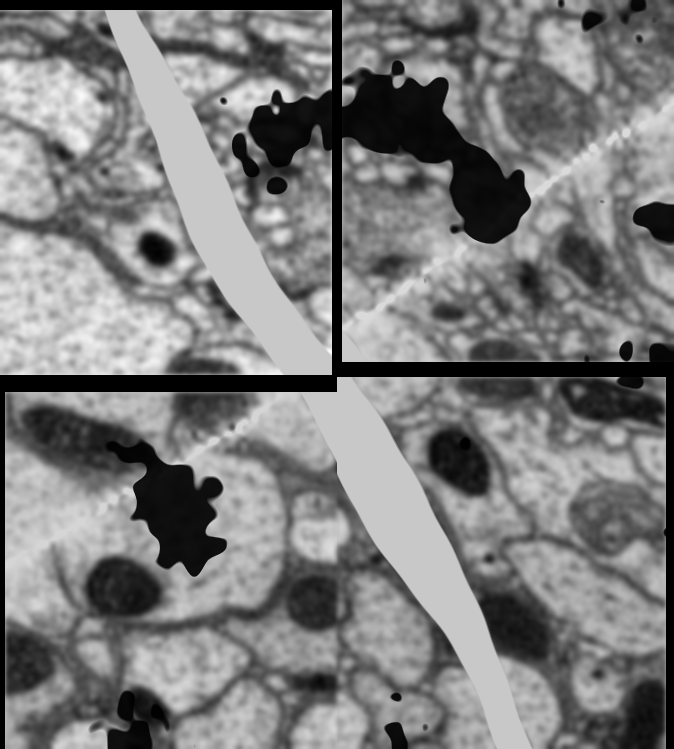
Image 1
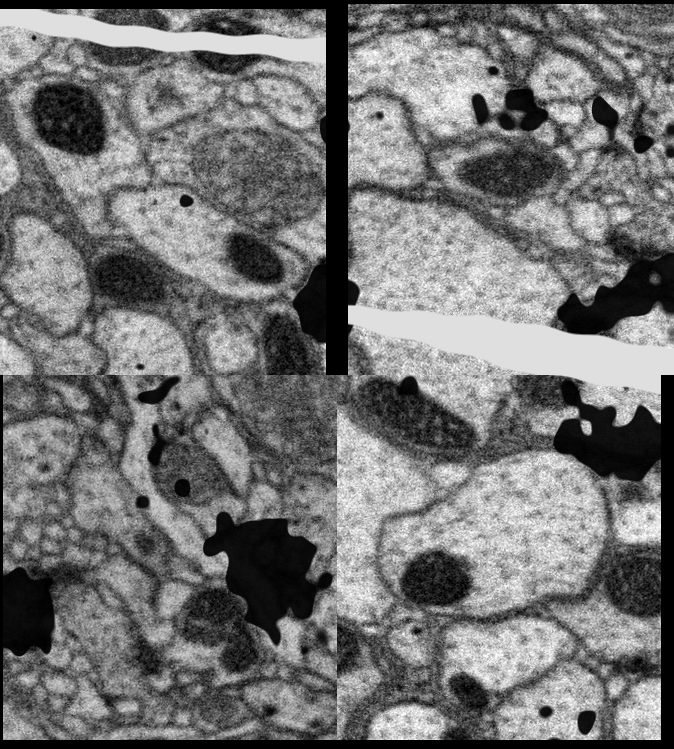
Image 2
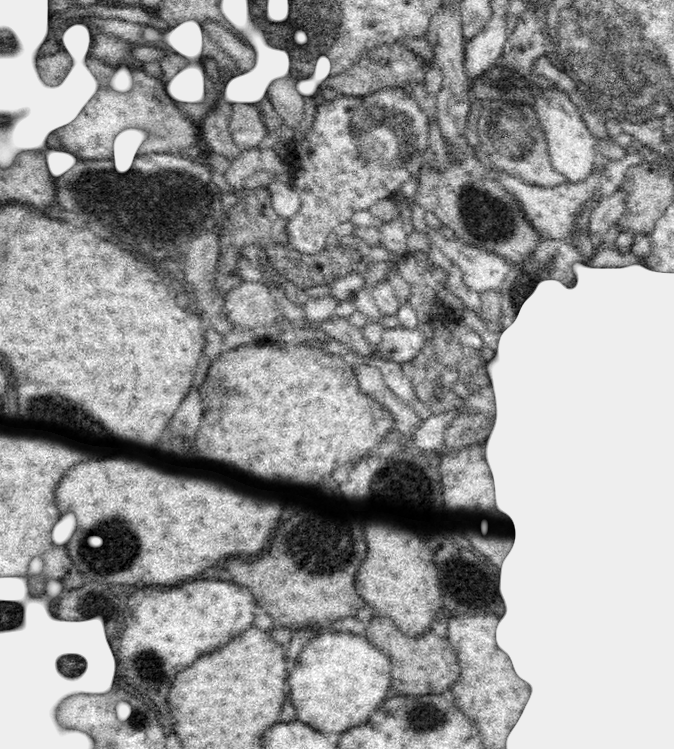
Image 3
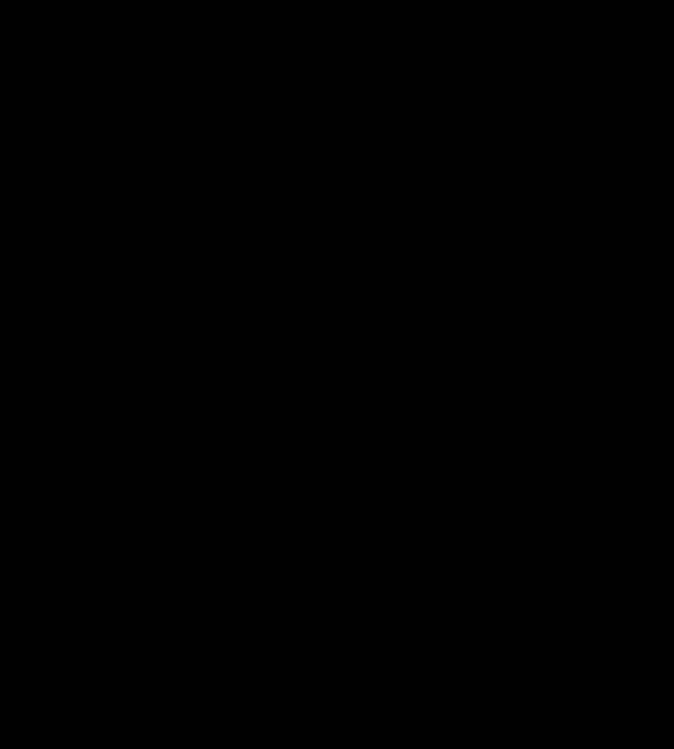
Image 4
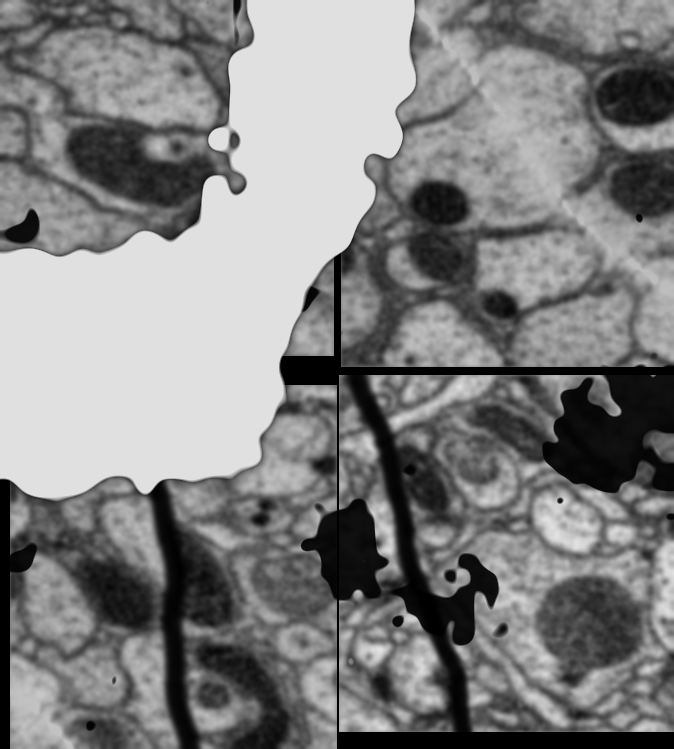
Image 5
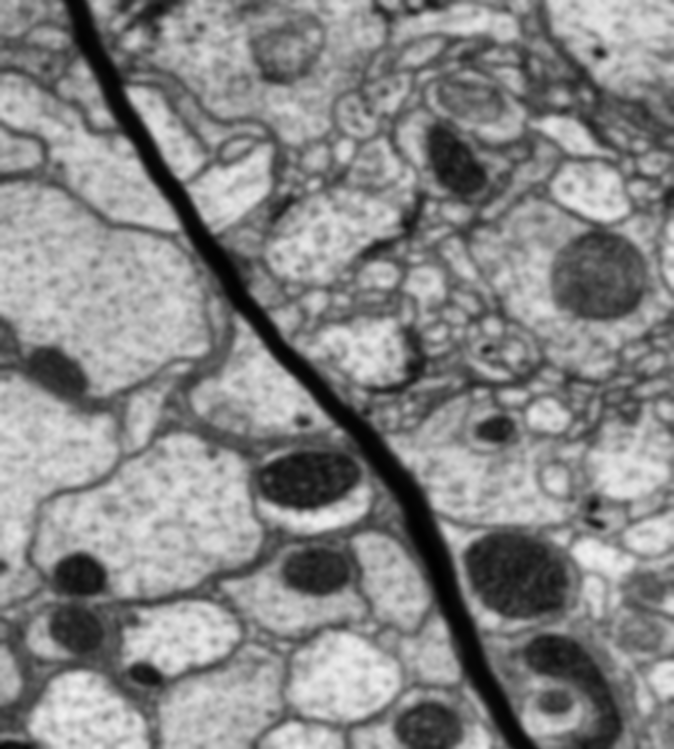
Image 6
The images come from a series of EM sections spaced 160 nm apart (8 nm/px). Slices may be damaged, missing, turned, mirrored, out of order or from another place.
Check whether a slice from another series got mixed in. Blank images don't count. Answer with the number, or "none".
none

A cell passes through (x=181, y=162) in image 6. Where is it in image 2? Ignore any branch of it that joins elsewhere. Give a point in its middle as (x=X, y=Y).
(x=451, y=87)

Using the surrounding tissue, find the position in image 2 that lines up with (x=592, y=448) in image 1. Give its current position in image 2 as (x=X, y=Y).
(x=226, y=102)

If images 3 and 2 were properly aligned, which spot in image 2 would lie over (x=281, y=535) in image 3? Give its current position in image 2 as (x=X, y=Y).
(x=596, y=576)

